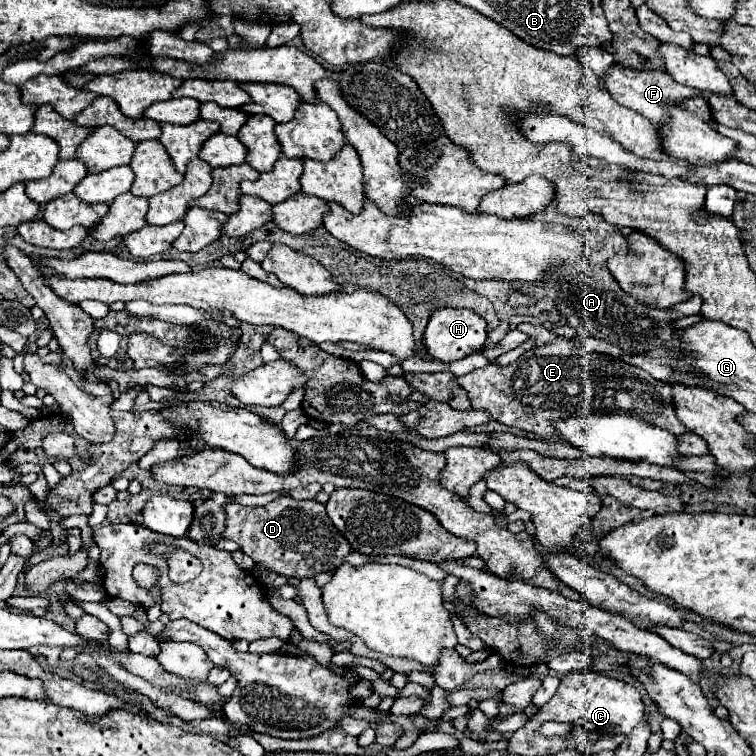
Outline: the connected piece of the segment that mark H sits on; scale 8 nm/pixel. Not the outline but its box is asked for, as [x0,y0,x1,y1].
[423,308,487,362]

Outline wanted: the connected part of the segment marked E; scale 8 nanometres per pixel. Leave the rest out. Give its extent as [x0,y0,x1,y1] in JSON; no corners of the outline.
[455,342,689,440]

